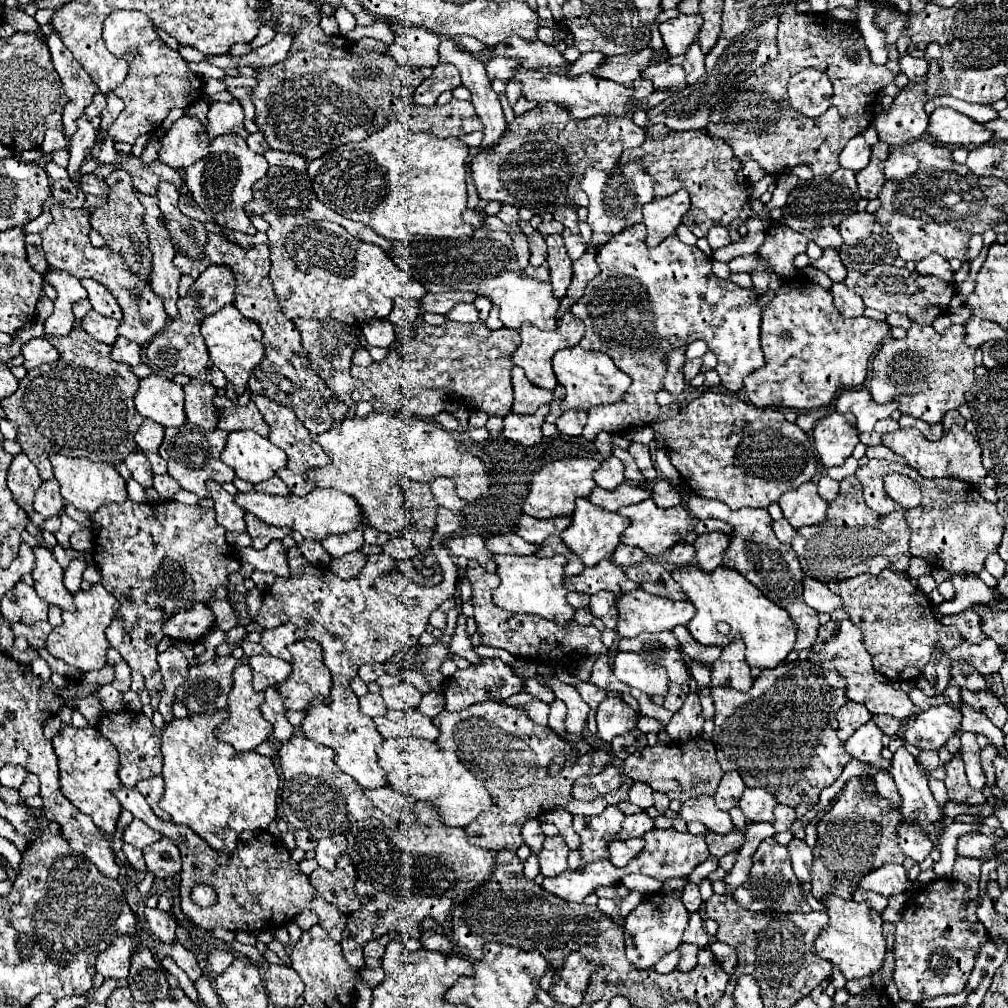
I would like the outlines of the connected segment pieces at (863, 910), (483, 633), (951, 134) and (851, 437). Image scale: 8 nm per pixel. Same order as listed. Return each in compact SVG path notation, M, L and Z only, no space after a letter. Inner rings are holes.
M826 895L822 899L826 913L830 917L828 927L820 931L816 939L816 953L822 959L834 963L846 979L862 979L872 975L876 969L882 967L886 955L886 941L882 935L882 917L874 909L866 907L864 903L846 901L836 895Z
M468 561L468 569L466 569L466 577L472 583L472 605L474 605L474 619L478 625L478 633L482 637L482 645L490 645L490 647L500 647L506 649L512 655L520 655L524 659L530 661L540 661L540 663L548 663L554 667L562 667L562 669L570 669L574 665L580 663L580 657L576 655L578 647L588 647L590 649L590 657L594 657L594 669L590 675L590 683L594 683L600 689L608 689L608 691L620 691L620 693L630 693L638 705L640 705L640 715L642 717L652 717L658 719L662 723L662 729L666 729L666 725L670 723L672 713L666 711L662 705L654 705L650 701L650 697L646 697L646 693L638 691L638 689L630 689L628 685L622 685L614 673L608 667L608 647L602 643L602 635L594 625L578 625L576 621L570 621L568 627L560 627L554 621L546 621L538 615L524 615L524 613L512 613L506 609L500 609L494 605L492 601L492 591L498 585L498 577L486 573L478 561Z
M936 107L930 115L926 133L942 145L982 145L992 139L992 133L974 119L950 109Z
M832 413L820 419L812 431L812 437L826 469L842 465L860 441L852 413Z

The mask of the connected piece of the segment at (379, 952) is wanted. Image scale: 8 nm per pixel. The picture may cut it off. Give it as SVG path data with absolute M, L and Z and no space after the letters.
M374 939L374 941L366 943L366 947L364 947L364 957L374 957L374 959L380 959L382 955L384 955L384 941Z

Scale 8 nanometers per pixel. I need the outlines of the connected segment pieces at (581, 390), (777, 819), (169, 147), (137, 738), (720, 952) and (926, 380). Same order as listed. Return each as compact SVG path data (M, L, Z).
M580 345L558 351L552 363L554 363L554 373L556 373L558 383L566 389L566 397L560 403L562 411L570 411L570 409L588 411L594 405L616 403L622 399L622 395L632 383L632 379L626 373L622 373L606 353L584 351Z
M776 805L774 809L774 829L776 831L786 831L790 827L790 823L796 821L796 813L792 807L786 807L786 805Z
M184 115L178 119L160 141L160 161L174 169L184 169L210 153L210 137L206 125L194 115Z
M102 711L100 723L98 723L100 733L118 749L120 753L120 769L118 777L126 787L134 787L142 779L150 779L162 773L162 751L160 751L160 731L152 725L152 721L136 711L122 711L122 713L112 713L112 711Z
M714 941L714 943L710 945L710 949L712 949L714 955L718 955L718 957L722 959L722 969L732 975L734 969L736 969L736 951L734 951L730 945L720 943L720 941Z
M912 323L912 327L908 329L908 335L904 339L892 339L888 337L878 355L872 361L872 373L870 373L870 393L874 397L876 403L890 403L890 401L898 401L898 409L902 413L908 413L912 417L918 417L930 425L940 423L946 415L946 411L950 409L958 409L960 405L966 403L964 393L968 391L968 387L972 387L974 383L974 351L964 343L964 329L962 325L952 325L948 329L944 329L944 333L934 331L934 327L930 325L918 325Z

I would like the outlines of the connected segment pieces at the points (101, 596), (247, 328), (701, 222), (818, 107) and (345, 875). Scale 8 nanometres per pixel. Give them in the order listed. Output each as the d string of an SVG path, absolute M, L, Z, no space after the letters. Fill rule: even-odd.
M100 583L92 585L88 591L78 591L74 593L74 605L76 611L62 611L62 625L54 627L52 633L46 639L46 651L62 659L68 665L74 665L80 671L92 671L92 669L102 669L106 665L106 629L118 611L118 601L114 599L112 593L108 593Z
M226 305L224 309L220 309L212 315L206 315L200 321L200 333L204 337L212 363L234 385L236 395L242 395L246 391L248 375L258 365L258 361L262 361L262 357L264 357L262 343L260 343L262 331L258 329L258 325L254 325L254 321L248 321L246 317L242 317L242 313L238 313L238 309L234 309L234 305Z
M652 125L646 129L646 141L636 149L626 149L618 167L626 163L640 163L654 179L654 195L670 195L686 189L690 193L691 207L682 223L696 235L706 237L712 225L730 225L748 201L748 183L742 175L742 163L734 157L730 145L714 139L704 131L674 131L666 125Z
M810 67L802 69L788 81L790 105L808 117L816 117L828 109L833 86L828 76Z
M342 853L336 861L334 871L318 867L310 873L310 883L314 885L314 889L344 915L350 915L360 907L360 899L354 893L356 869L348 857L350 855Z

